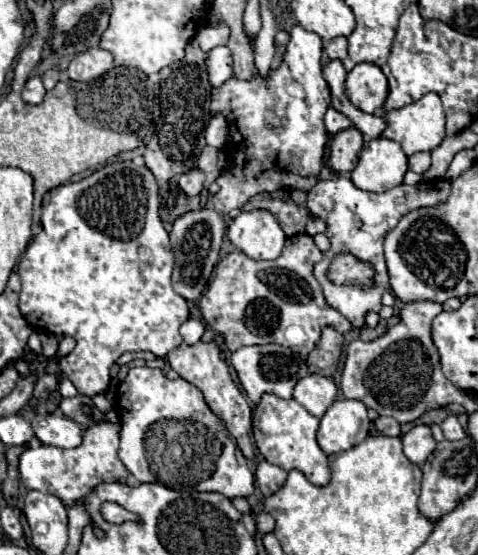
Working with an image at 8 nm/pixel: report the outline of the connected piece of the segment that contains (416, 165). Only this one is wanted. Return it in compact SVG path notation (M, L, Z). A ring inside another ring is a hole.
M415 153L409 157L409 169L415 173L425 173L431 167L431 155L429 153Z

